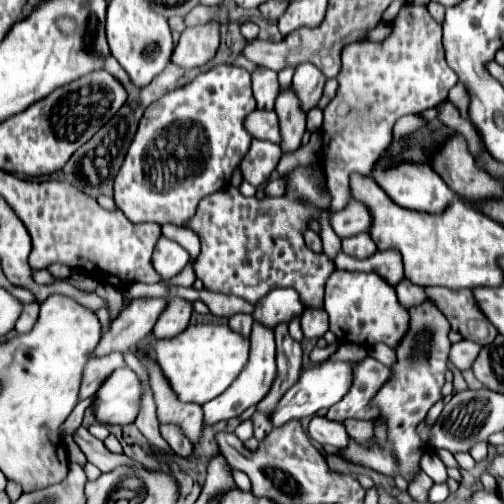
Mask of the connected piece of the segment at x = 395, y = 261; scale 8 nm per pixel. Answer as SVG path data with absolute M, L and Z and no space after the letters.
M386 249L386 251L376 251L376 255L370 255L368 259L352 259L350 255L344 255L344 251L338 251L334 257L336 269L346 269L346 271L374 271L380 277L384 277L390 285L400 283L404 277L402 271L402 257L396 249Z

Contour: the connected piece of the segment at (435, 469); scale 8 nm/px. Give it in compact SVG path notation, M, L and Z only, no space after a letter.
M426 451L426 453L422 455L420 469L422 469L434 483L444 483L444 481L448 479L448 475L446 475L446 465L440 461L440 457L438 457L436 453Z

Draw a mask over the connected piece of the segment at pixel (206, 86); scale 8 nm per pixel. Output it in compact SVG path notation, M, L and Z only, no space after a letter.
M216 65L210 71L198 75L192 83L170 91L156 103L152 103L144 117L140 119L138 131L120 173L114 181L114 201L120 211L132 223L172 223L186 227L200 199L210 193L224 189L230 183L234 169L240 165L242 157L248 153L252 135L244 127L244 119L256 109L256 101L251 86L251 74L236 65Z

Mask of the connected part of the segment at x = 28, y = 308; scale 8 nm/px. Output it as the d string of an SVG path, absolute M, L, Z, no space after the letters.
M24 303L22 305L22 313L16 321L16 331L18 333L24 333L24 331L30 331L30 327L36 323L38 319L38 303Z

